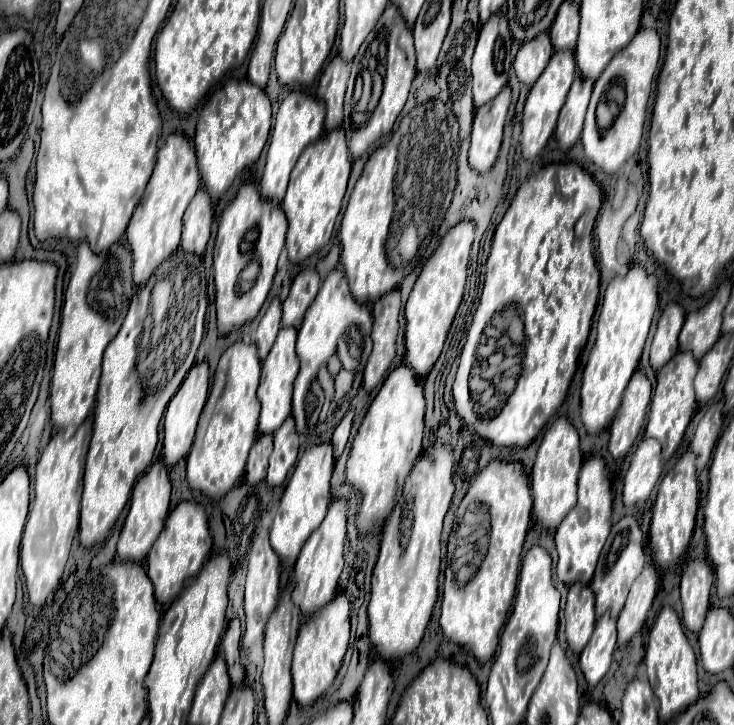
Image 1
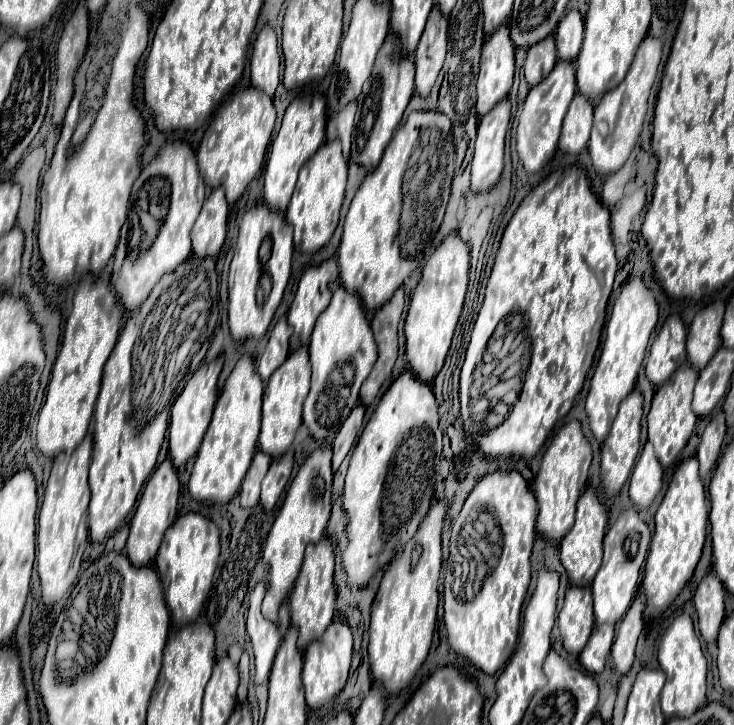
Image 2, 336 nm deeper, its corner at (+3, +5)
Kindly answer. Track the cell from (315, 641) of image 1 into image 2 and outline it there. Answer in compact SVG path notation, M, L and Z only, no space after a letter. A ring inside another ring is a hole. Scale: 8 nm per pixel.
M335 619L329 625L323 639L307 647L301 679L303 679L303 689L305 689L305 701L311 709L319 709L323 703L333 699L343 689L347 681L349 665L351 665L351 653L353 653L353 637L351 637L349 627L341 619Z

